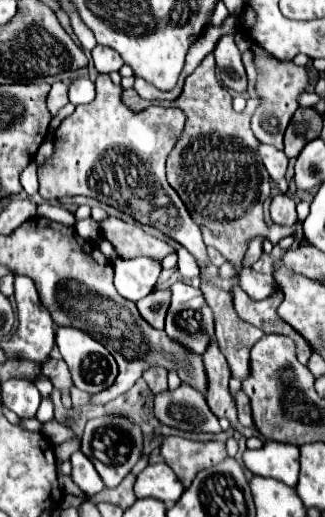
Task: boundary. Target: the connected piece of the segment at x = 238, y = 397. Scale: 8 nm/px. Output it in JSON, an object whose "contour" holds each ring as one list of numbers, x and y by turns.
{"contour":[[243,391,235,393,235,405,237,405,237,413,239,413,239,423,245,425,245,427,251,427,253,425,251,407,249,407,249,399,247,399,247,395]]}

